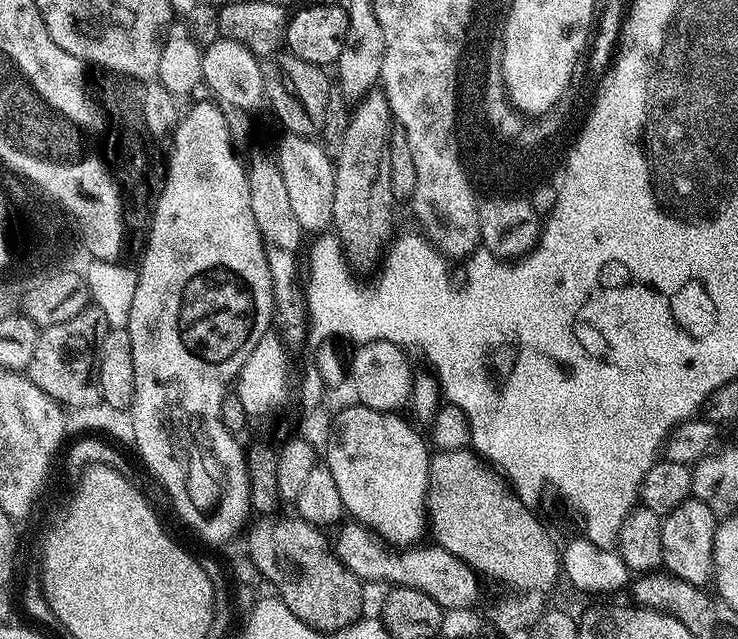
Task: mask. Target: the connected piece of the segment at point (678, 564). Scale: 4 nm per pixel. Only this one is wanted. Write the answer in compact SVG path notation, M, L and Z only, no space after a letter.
M689 498L681 502L673 512L663 517L662 558L663 567L668 568L667 575L692 585L693 588L704 588L714 580L712 555L714 554L714 538L718 527L718 517L706 506L706 502Z

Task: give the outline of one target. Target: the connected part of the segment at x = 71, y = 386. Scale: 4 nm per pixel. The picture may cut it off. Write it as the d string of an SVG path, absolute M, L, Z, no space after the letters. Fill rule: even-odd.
M98 307L83 308L69 324L52 328L38 341L34 359L26 371L27 379L64 408L94 406L101 403L98 362L102 338L109 327L105 314Z

